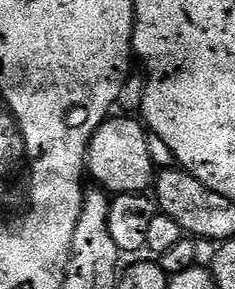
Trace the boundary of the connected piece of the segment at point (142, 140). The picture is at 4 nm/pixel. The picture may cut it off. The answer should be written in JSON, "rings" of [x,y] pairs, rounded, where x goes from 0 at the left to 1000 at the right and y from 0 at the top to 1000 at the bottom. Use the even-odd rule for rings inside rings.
{"rings":[[[477,398],[404,453],[370,509],[366,592],[383,619],[391,609],[400,633],[460,671],[626,671],[647,661],[668,619],[668,585],[634,533],[630,446],[587,412],[574,415]]]}

